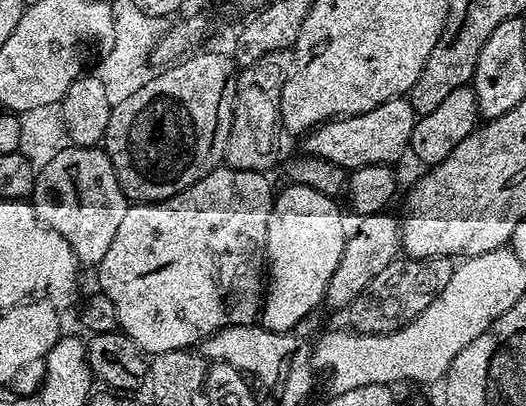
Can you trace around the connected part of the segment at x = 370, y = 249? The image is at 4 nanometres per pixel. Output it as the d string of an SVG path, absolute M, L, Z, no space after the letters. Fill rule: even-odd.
M385 211L369 217L360 217L358 221L360 226L357 227L356 233L347 234L342 259L324 292L324 301L330 308L347 310L352 301L358 299L366 283L370 283L370 279L374 279L378 271L383 271L389 263L397 260L401 252L400 221L392 218L390 214L391 212Z

